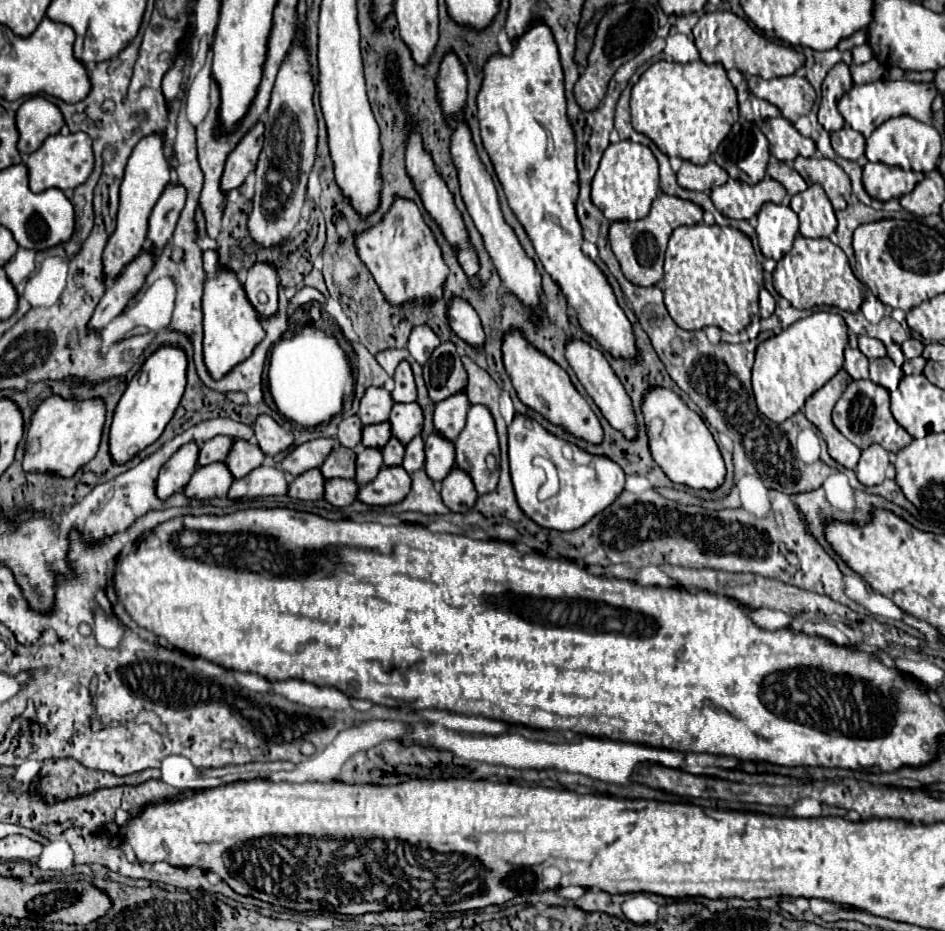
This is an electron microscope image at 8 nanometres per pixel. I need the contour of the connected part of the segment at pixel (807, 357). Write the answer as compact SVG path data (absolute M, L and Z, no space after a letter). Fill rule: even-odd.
M815 312L761 342L753 366L753 394L759 412L777 424L799 412L805 400L843 368L845 346L847 324L835 312Z

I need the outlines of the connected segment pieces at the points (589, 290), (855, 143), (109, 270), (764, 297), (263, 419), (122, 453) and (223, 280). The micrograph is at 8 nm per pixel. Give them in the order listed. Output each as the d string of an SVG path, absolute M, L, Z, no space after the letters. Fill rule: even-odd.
M537 20L523 36L513 40L511 54L507 54L507 56L493 54L487 58L487 62L483 66L483 84L481 84L481 90L477 96L477 108L479 108L477 116L479 116L483 146L493 162L495 174L503 186L507 202L509 202L511 210L515 212L517 220L523 224L547 274L559 284L559 288L563 290L563 294L567 298L567 304L571 308L575 308L577 320L579 320L581 328L585 330L585 334L595 338L601 344L601 348L605 352L609 352L613 358L635 360L639 348L635 342L633 326L627 320L623 308L619 306L617 296L615 296L611 284L607 282L605 274L581 250L583 228L575 214L575 202L579 196L579 176L577 176L577 168L575 168L575 132L567 118L563 70L561 70L561 62L559 62L557 44L551 34L551 28L543 20ZM549 134L555 140L553 158L545 156Z
M843 126L839 132L831 134L833 150L847 160L859 160L865 152L865 138L849 126Z
M155 132L145 136L131 152L127 166L125 166L125 178L121 182L121 202L119 202L119 214L117 214L117 228L111 234L105 250L103 250L103 274L107 278L117 278L127 264L131 264L139 252L145 246L147 236L147 220L149 214L163 194L165 186L169 184L171 164L165 156L165 138L163 134Z
M761 290L759 292L759 315L761 318L768 318L771 316L771 312L773 312L773 308L775 308L775 302L773 302L773 298L771 298L771 294L767 292L767 290Z
M261 414L255 424L253 424L253 430L255 430L255 438L259 442L259 448L267 454L267 456L275 456L283 450L287 450L293 442L293 434L291 430L283 428L281 424L277 424L271 416L267 414Z
M163 346L157 352L153 352L147 362L143 364L141 372L147 372L147 384L141 386L137 382L139 374L127 384L125 394L121 396L113 422L111 422L111 432L109 432L109 454L115 464L125 464L129 460L129 450L145 450L149 444L153 444L173 418L179 400L185 390L185 370L187 370L187 358L179 348L173 346Z
M205 250L203 252L203 266L207 272L205 280L205 294L203 294L203 360L207 372L213 380L225 378L237 364L245 362L255 346L263 340L265 330L257 312L251 308L241 284L237 282L235 272L219 272L217 252Z

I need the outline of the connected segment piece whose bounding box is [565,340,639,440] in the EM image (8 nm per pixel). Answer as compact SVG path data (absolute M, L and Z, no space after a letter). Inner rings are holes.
M579 340L567 344L565 356L567 356L571 368L575 370L575 374L579 376L579 382L585 386L587 394L589 394L589 396L593 398L593 402L599 406L599 410L601 410L601 414L607 418L607 422L609 422L615 430L619 430L627 440L635 440L639 428L637 428L637 418L635 418L635 412L633 412L631 398L627 396L625 388L621 386L619 378L617 378L615 372L611 370L611 366L609 366L609 362L605 360L605 356L603 356L599 350L591 348L589 344L579 342Z

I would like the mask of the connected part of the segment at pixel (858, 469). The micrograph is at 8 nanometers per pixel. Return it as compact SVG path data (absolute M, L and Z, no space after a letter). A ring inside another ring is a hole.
M871 444L863 450L859 464L855 466L855 474L863 486L877 486L885 480L885 472L889 466L889 452L879 446Z

